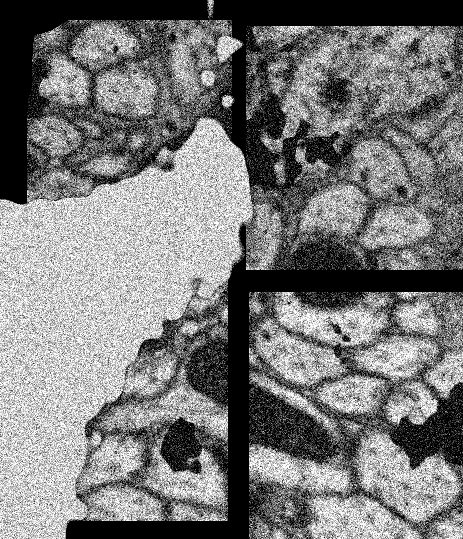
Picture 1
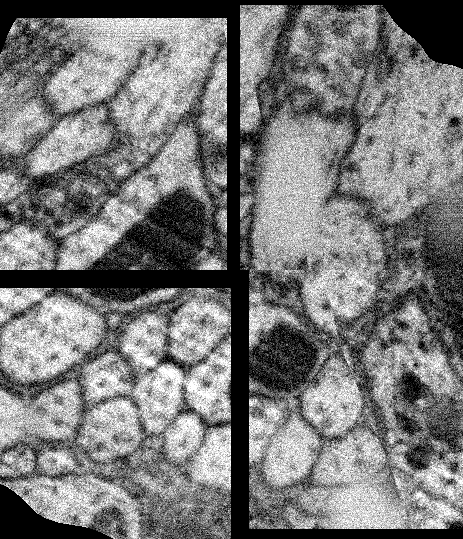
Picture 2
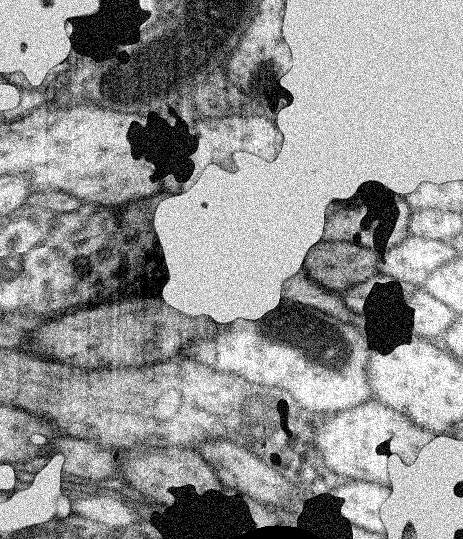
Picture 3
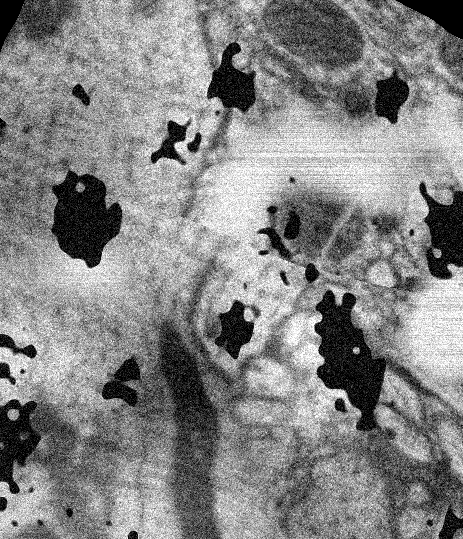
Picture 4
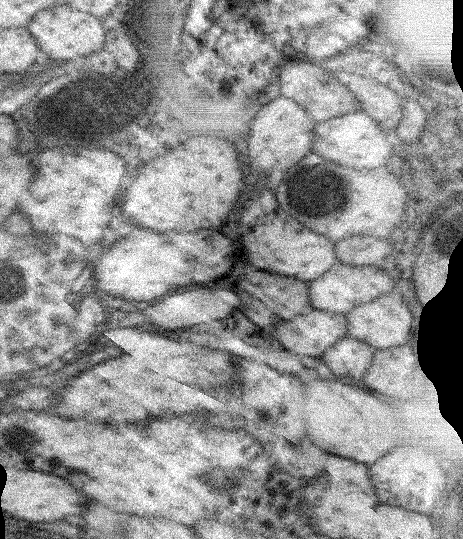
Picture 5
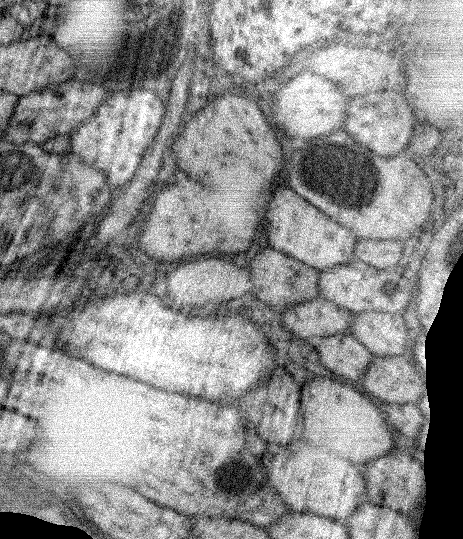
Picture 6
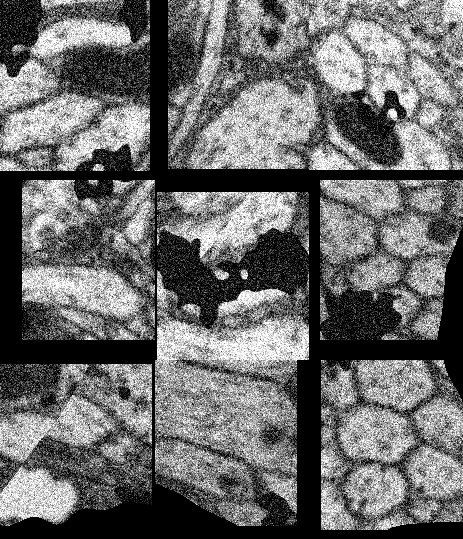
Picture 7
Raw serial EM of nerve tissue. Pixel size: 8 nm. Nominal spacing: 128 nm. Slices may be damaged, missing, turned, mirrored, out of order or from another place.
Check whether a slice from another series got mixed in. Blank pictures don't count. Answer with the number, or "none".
4

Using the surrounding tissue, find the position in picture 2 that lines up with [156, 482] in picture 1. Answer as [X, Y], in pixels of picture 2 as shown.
[119, 96]

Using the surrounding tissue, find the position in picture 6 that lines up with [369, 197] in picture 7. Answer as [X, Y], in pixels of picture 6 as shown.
[324, 252]

